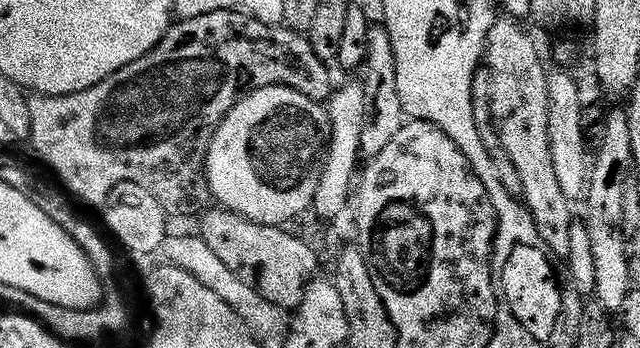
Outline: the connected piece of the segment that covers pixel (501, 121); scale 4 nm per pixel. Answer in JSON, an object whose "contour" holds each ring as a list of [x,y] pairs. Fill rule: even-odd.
{"contour":[[[514,20],[495,22],[486,37],[485,69],[490,72],[490,102],[493,128],[500,136],[508,161],[515,166],[522,185],[521,201],[530,211],[549,253],[555,259],[569,259],[572,248],[572,228],[576,218],[570,211],[572,202],[564,196],[549,150],[548,70],[542,67],[542,58],[534,42]]]}

